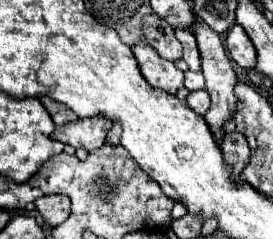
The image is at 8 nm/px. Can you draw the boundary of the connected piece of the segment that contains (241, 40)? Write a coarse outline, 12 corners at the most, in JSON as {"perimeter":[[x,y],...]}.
{"perimeter":[[237,24],[227,34],[227,50],[241,68],[255,68],[257,54]]}

